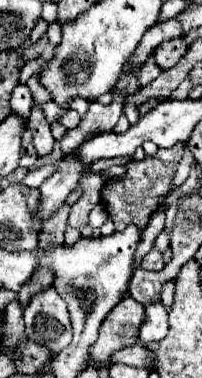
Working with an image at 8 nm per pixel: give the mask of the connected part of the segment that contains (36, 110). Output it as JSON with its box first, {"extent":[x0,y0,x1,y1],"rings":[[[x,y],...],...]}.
{"extent":[27,103,55,155],"rings":[[[37,103],[33,105],[27,123],[29,123],[29,129],[31,129],[31,133],[33,133],[33,145],[35,145],[35,149],[37,149],[37,155],[47,155],[47,153],[51,153],[55,139],[53,139],[53,135],[51,135],[51,127],[49,127],[49,123],[47,123],[47,119],[45,119],[45,113],[43,113],[41,105],[37,105]]]}

